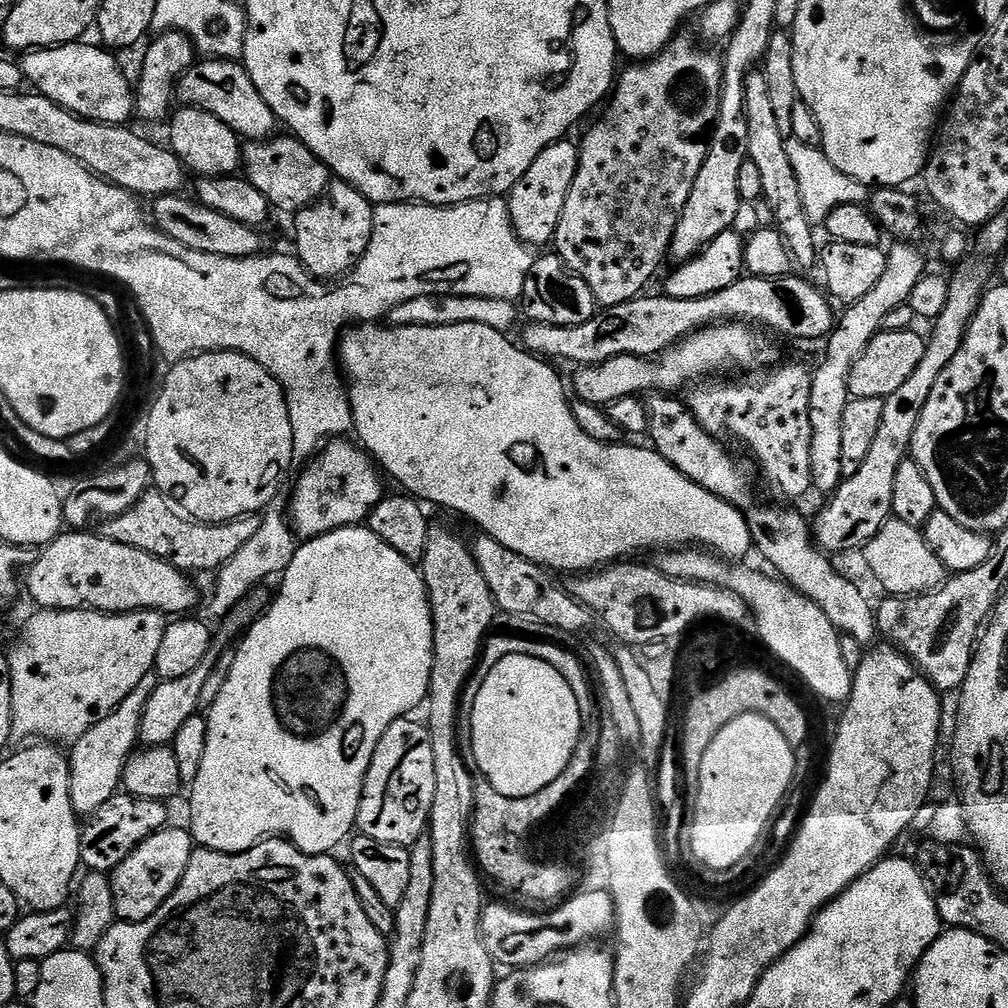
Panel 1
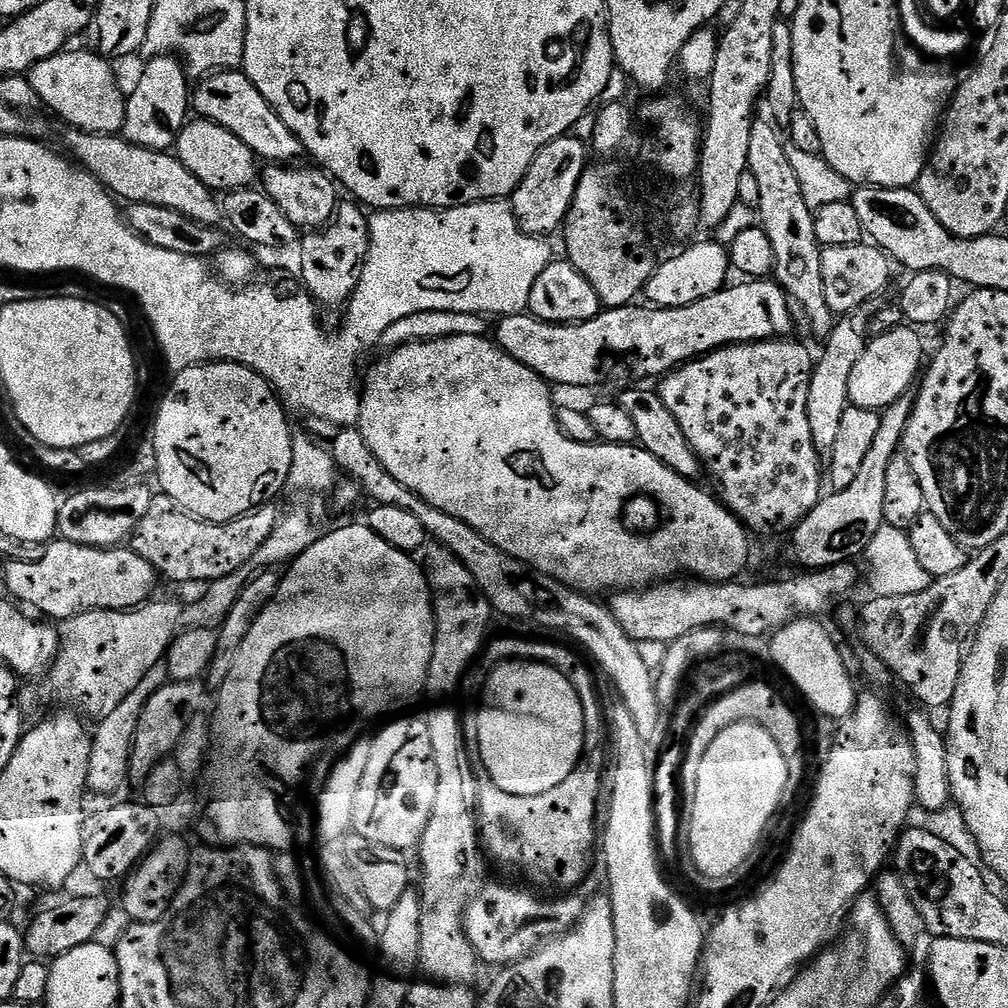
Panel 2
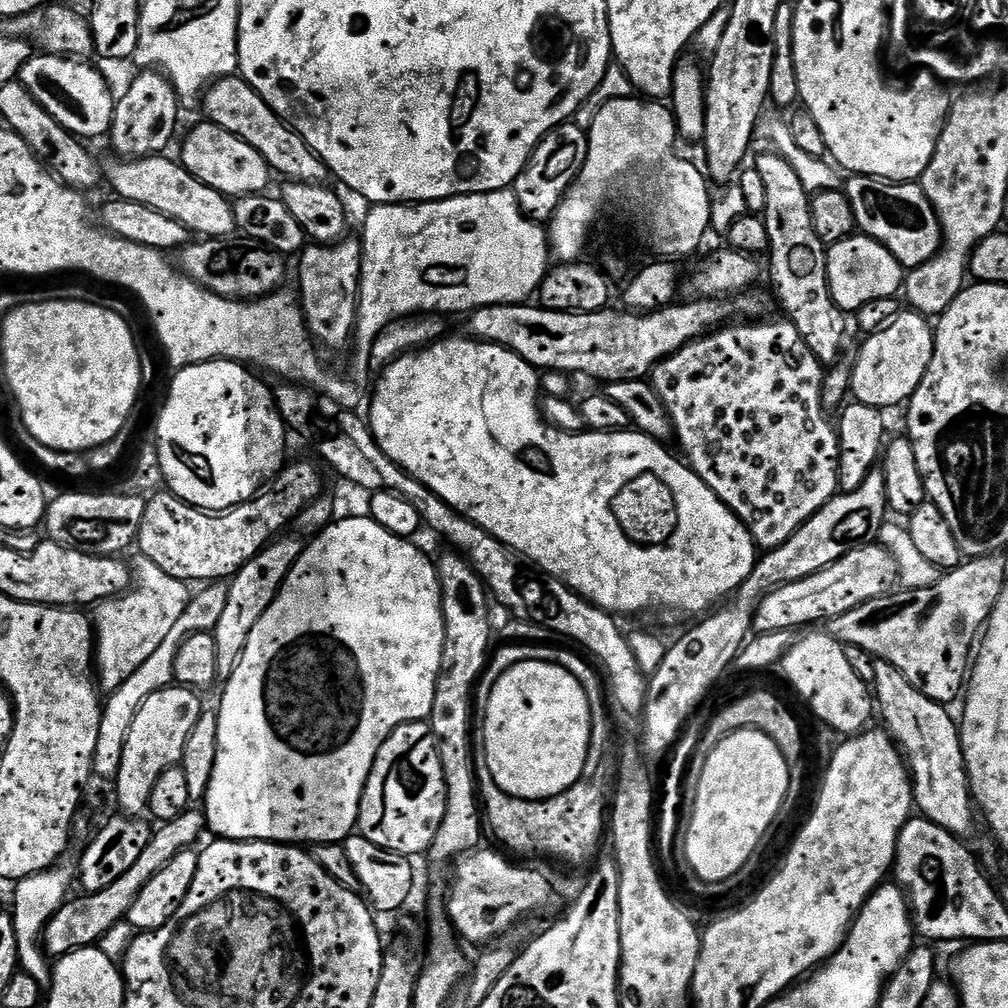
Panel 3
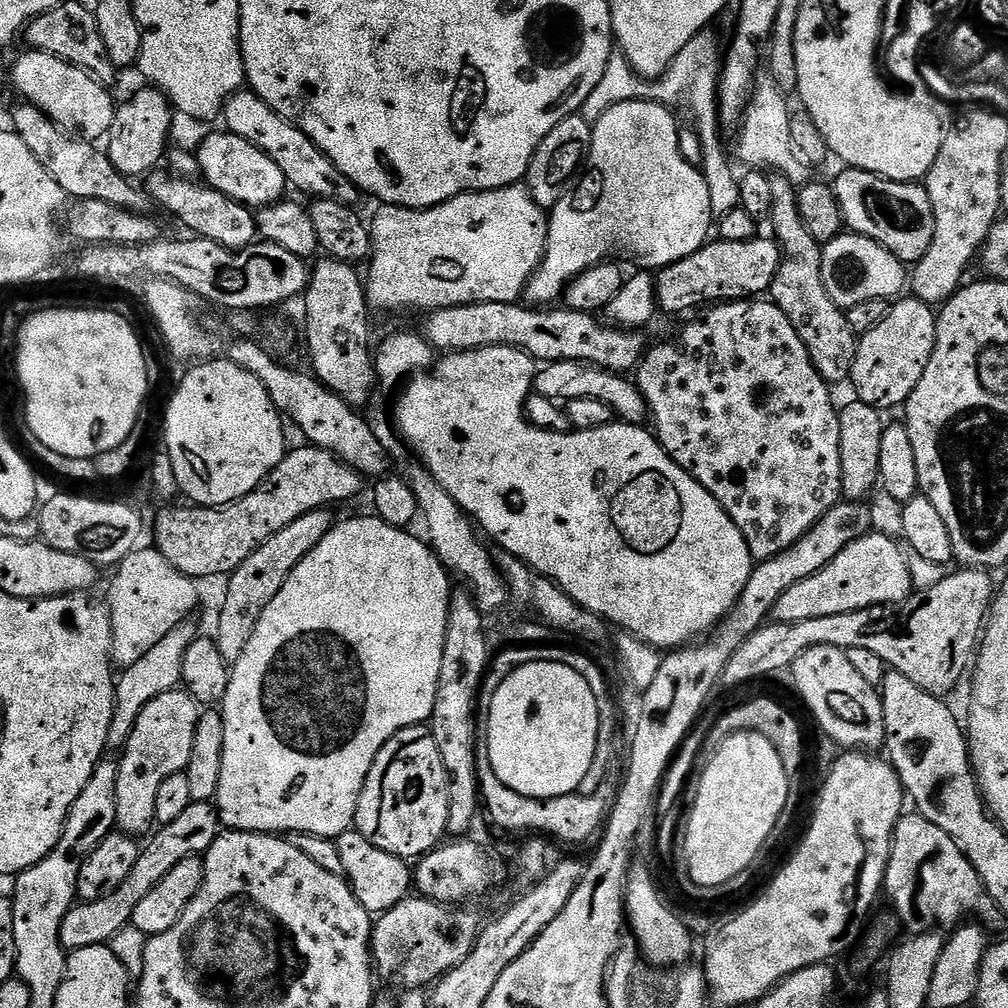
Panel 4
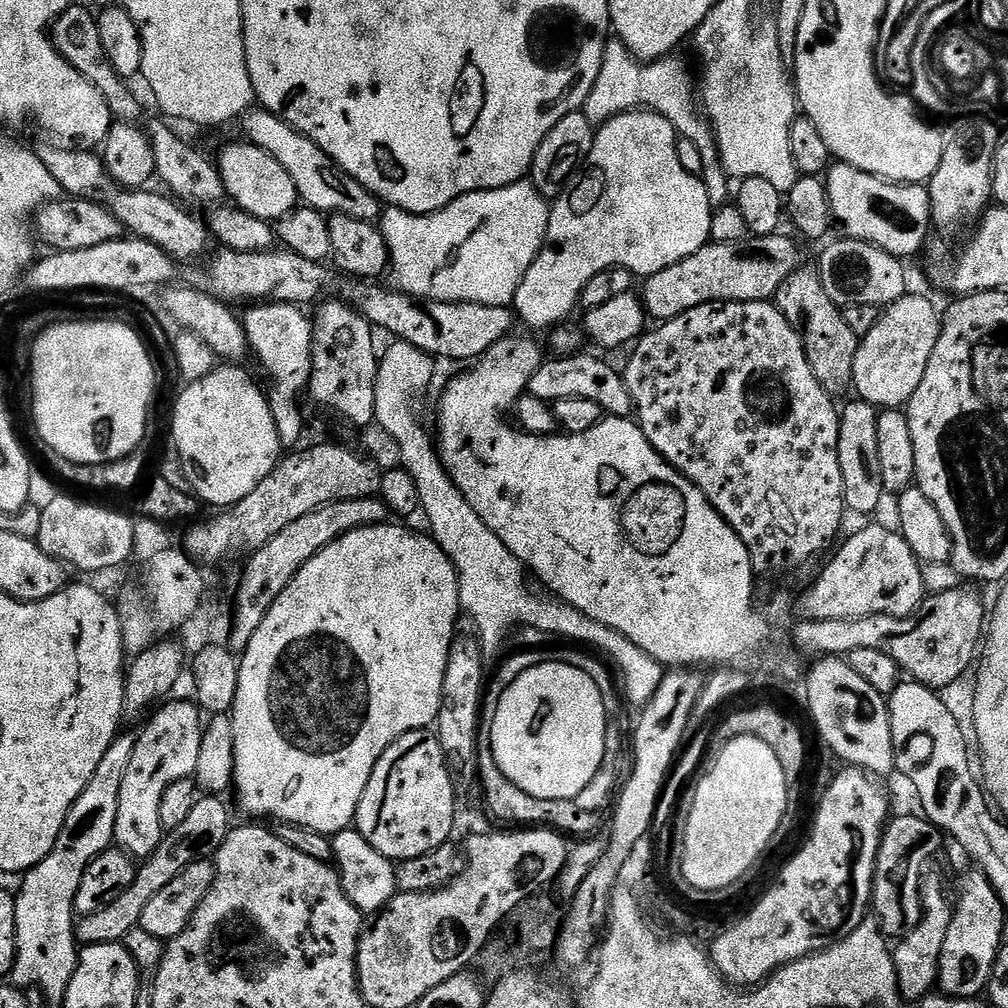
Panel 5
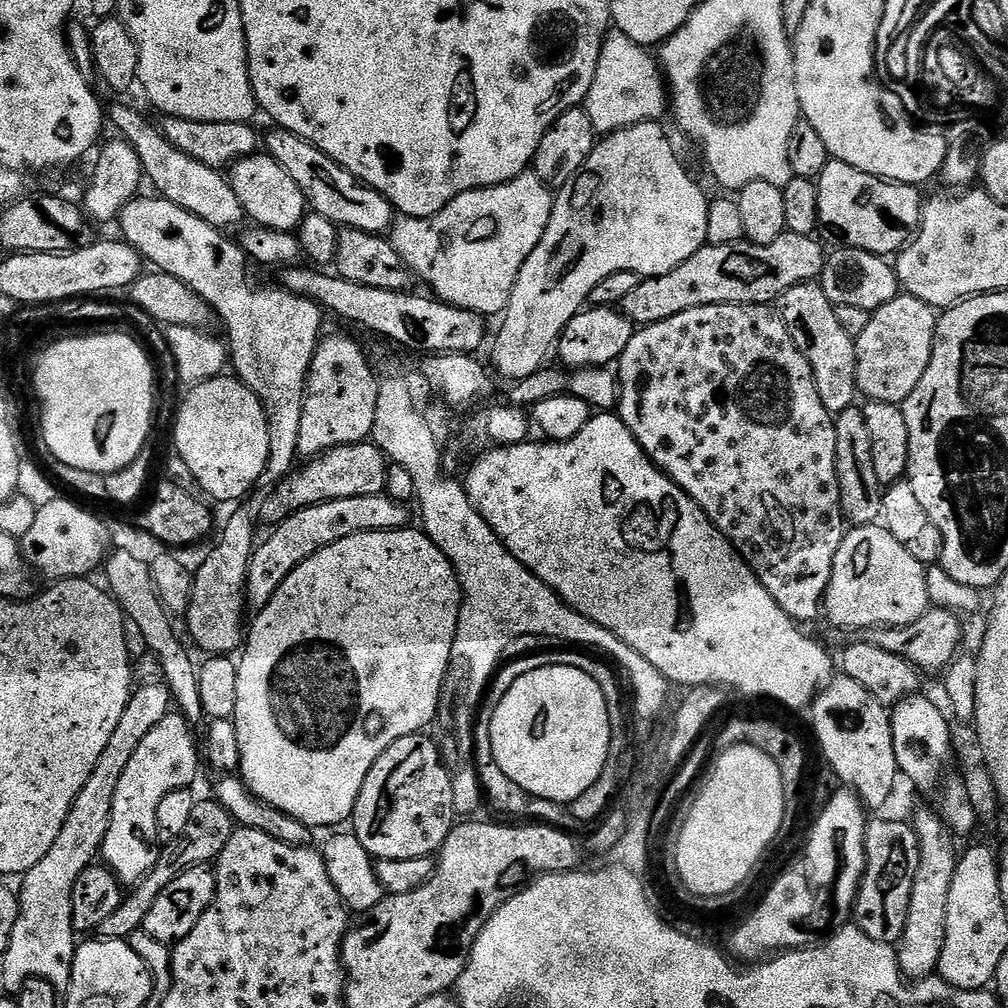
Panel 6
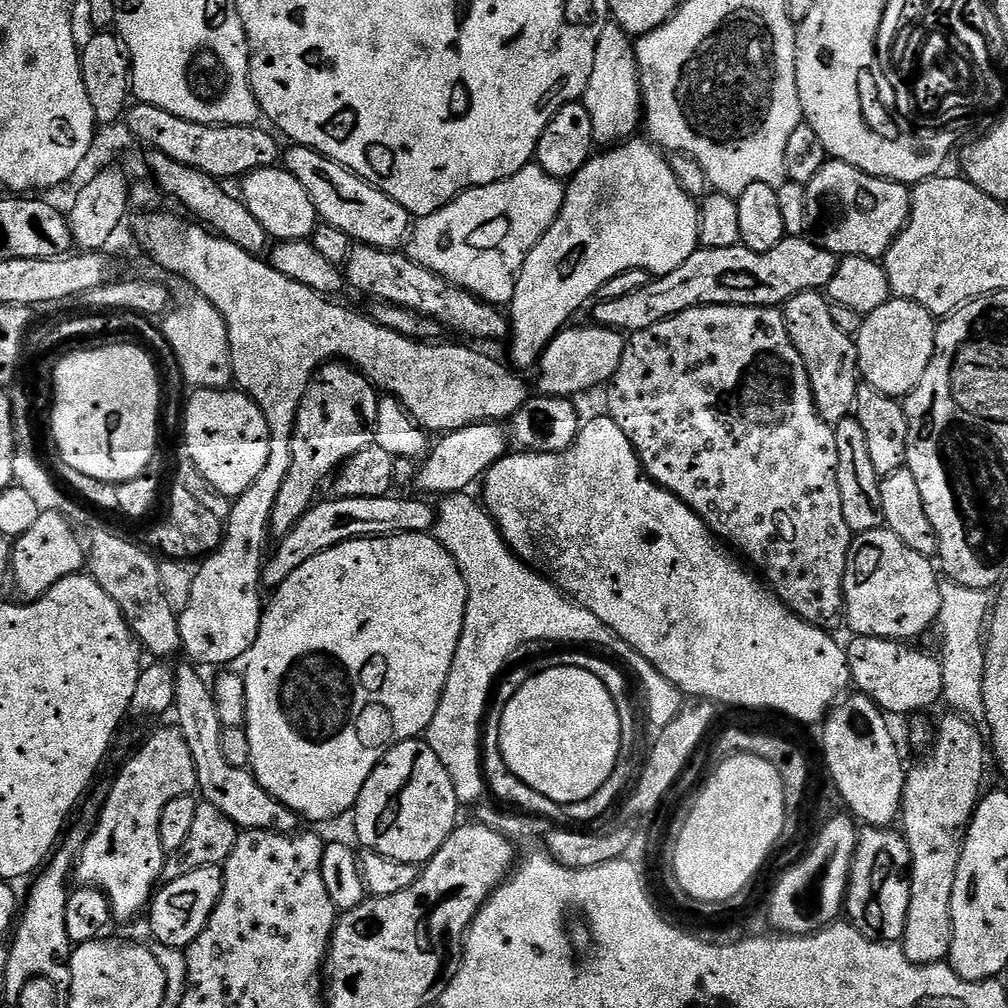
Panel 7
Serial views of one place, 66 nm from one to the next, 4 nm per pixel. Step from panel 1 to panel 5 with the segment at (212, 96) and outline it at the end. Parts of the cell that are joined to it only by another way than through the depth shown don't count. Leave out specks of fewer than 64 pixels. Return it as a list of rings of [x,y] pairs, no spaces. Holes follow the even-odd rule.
[[[259,106],[244,113],[242,125],[247,143],[258,146],[290,174],[290,179],[296,187],[297,197],[307,207],[316,208],[325,214],[349,216],[355,220],[375,221],[381,215],[382,204],[366,186],[362,186],[346,170],[342,170],[328,157],[318,145],[308,136],[302,135],[296,128],[292,128],[280,116],[266,111]]]

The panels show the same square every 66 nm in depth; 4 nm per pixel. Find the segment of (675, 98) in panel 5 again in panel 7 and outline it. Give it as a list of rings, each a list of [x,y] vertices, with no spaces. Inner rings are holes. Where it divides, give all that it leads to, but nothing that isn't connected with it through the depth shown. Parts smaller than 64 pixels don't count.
[[[610,20],[598,38],[590,81],[582,102],[590,114],[594,129],[593,141],[600,146],[614,146],[635,135],[643,117],[643,96],[640,88],[640,70],[635,45],[627,32],[616,21]]]

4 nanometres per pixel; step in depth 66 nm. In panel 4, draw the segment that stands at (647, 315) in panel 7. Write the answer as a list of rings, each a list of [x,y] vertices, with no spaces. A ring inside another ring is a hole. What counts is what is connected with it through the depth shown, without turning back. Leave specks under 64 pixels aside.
[[[719,238],[699,248],[694,254],[659,269],[655,273],[656,307],[661,313],[676,316],[688,312],[699,304],[712,306],[717,302],[752,300],[771,289],[780,269],[780,245],[775,239],[753,238],[746,242],[730,242]]]

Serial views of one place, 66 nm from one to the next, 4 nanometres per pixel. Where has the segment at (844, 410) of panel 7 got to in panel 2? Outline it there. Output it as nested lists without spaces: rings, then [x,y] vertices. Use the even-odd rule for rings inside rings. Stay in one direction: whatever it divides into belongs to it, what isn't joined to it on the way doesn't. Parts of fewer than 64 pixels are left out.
[[[757,115],[752,121],[748,171],[758,178],[758,224],[772,243],[775,279],[797,305],[804,304],[804,316],[813,334],[827,338],[832,333],[834,313],[826,302],[826,286],[822,286],[822,245],[814,234],[816,217],[802,194],[802,182],[798,182],[792,165],[789,145],[779,131],[776,121],[767,115]]]

